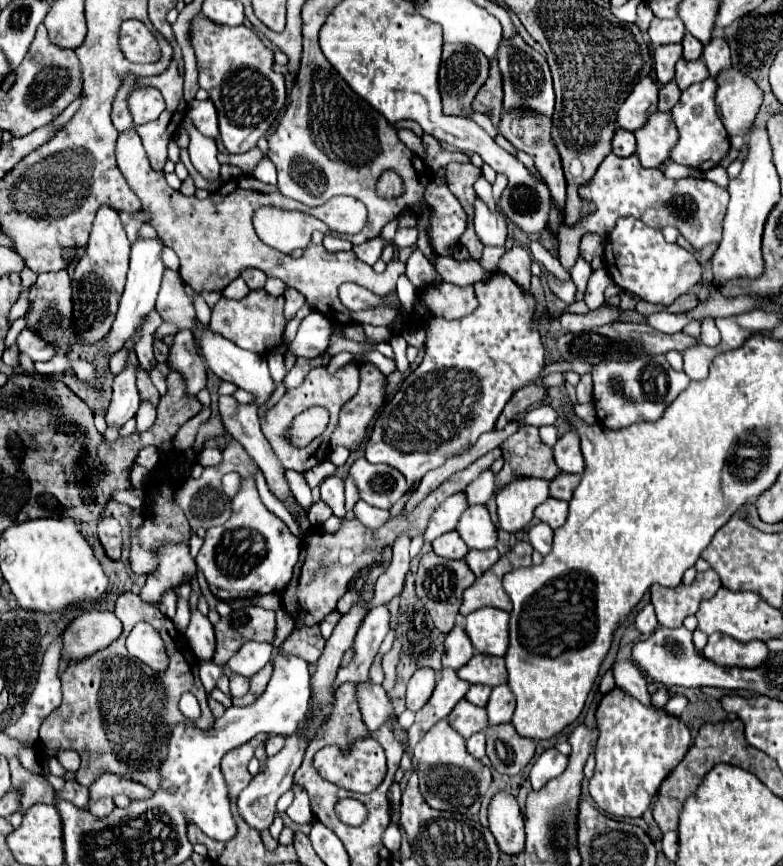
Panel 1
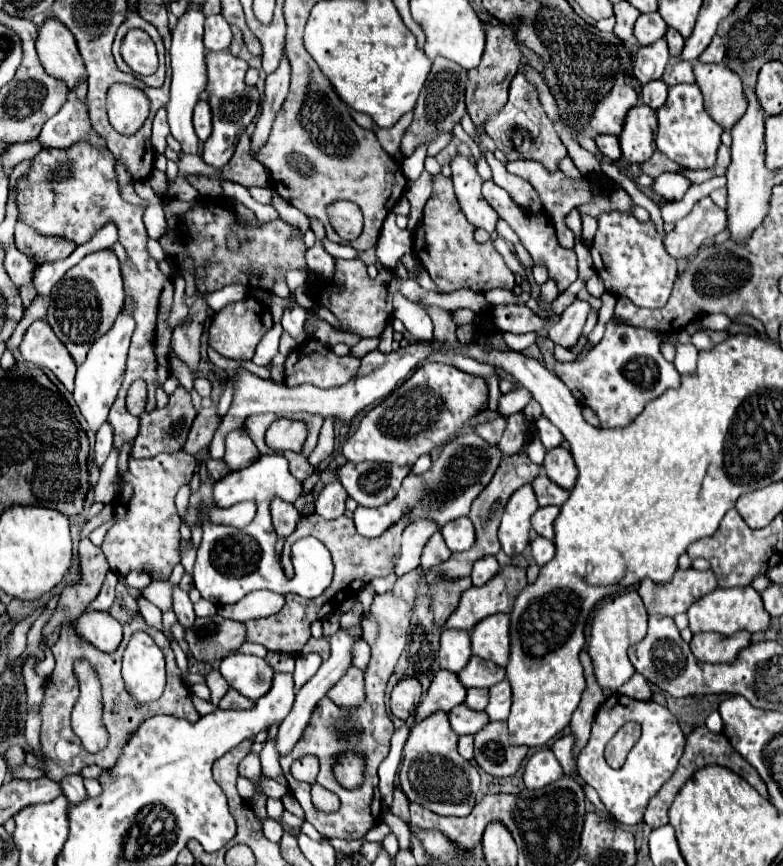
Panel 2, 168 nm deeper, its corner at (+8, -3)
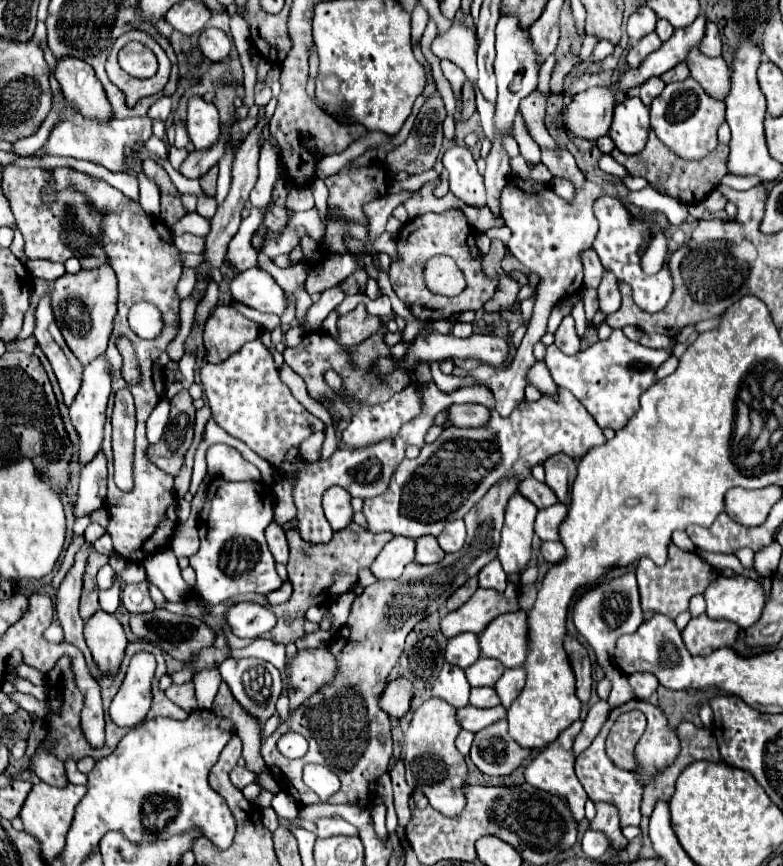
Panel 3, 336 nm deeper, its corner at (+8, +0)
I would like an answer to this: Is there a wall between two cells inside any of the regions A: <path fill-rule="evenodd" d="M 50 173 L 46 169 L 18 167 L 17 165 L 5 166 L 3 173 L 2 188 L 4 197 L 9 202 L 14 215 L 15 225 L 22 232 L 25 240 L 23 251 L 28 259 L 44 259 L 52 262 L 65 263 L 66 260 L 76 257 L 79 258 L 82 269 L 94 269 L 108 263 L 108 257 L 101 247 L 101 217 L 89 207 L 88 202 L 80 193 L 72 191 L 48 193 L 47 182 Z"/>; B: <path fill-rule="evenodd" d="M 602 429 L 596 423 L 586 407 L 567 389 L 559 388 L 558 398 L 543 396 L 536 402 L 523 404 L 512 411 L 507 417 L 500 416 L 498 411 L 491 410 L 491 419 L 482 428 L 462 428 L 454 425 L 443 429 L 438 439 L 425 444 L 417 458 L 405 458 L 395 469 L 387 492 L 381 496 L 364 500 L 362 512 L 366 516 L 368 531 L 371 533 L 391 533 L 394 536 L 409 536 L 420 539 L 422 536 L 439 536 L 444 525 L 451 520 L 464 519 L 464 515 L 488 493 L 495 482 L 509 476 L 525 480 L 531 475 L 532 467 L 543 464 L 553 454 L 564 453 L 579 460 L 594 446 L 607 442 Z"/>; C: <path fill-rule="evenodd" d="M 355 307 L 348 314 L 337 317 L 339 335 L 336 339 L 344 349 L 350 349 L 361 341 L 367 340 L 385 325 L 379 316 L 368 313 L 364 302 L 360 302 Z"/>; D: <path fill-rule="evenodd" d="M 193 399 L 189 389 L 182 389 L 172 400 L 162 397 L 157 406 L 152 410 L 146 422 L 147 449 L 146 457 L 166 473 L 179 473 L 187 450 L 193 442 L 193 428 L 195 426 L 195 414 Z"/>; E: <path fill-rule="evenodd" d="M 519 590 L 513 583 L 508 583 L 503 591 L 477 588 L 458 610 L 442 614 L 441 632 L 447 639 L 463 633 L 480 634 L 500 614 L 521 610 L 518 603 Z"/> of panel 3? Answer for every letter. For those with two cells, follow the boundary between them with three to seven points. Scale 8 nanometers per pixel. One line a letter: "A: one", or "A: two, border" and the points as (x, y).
A: one
B: one
C: one
D: two, border (169, 401), (168, 419), (163, 427), (162, 435), (156, 441), (148, 444)
E: one

